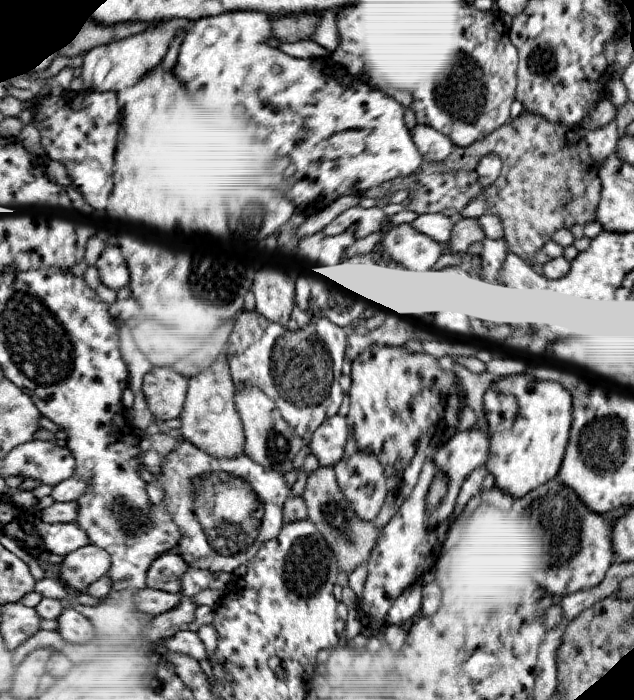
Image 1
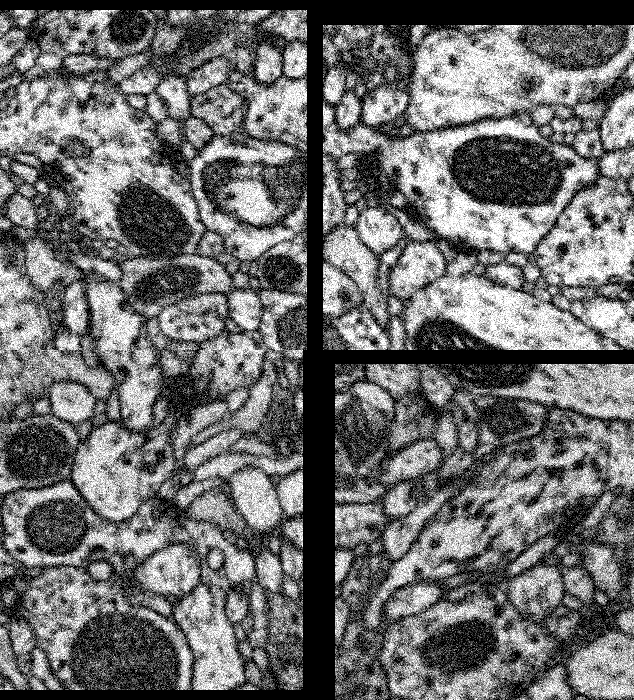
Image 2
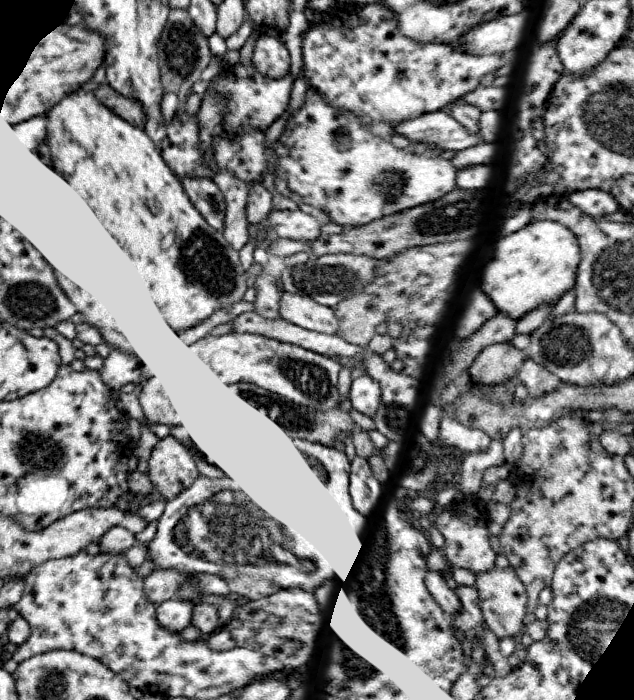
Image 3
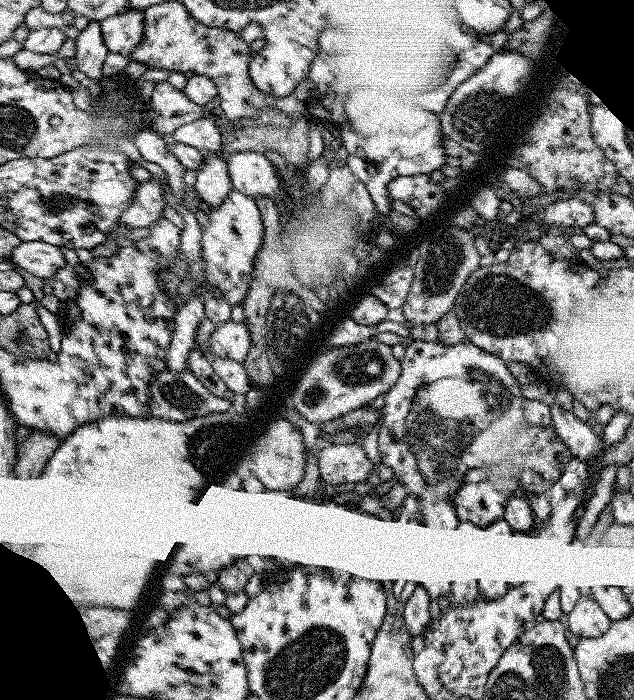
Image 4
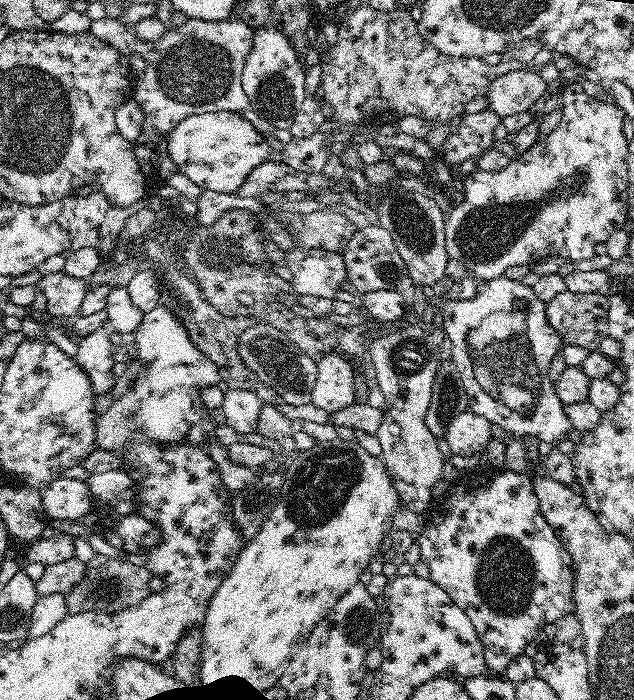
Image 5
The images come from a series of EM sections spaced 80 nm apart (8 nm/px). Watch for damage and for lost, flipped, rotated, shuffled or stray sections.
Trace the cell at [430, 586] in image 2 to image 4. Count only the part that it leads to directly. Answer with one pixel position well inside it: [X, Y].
[146, 208]

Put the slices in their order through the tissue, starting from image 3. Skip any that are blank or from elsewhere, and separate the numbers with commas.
3, 5, 4, 2, 1

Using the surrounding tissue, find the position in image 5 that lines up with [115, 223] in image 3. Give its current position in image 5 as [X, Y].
[308, 607]

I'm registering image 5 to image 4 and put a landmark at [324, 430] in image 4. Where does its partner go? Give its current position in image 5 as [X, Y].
[430, 413]

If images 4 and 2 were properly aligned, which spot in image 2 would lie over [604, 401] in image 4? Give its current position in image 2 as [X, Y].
[134, 108]

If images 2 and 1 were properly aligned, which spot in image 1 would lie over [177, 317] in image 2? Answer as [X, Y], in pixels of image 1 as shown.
[371, 494]

